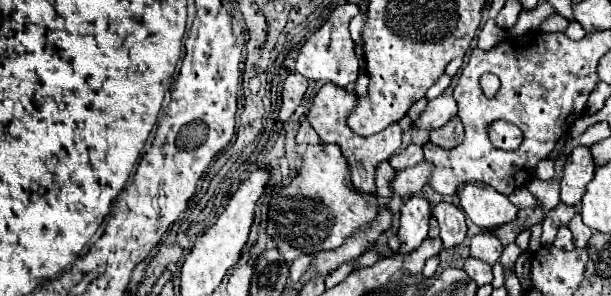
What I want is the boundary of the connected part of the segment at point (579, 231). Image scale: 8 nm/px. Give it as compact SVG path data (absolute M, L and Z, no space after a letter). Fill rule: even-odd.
M576 212L576 216L568 222L568 228L570 228L572 236L574 236L574 246L576 246L576 248L586 248L590 236L592 236L592 228L588 228L588 226L580 220L580 214L578 214L578 212Z

